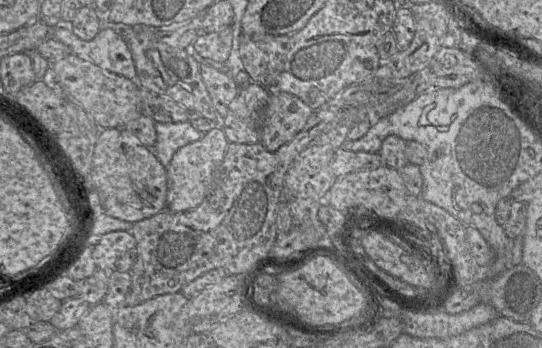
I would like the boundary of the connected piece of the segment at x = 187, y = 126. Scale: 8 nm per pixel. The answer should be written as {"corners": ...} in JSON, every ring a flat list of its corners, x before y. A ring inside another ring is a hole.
{"corners":[[189,121,183,123,156,123,156,144,153,151,166,168,174,154,183,146,202,139,205,133,196,130]]}

